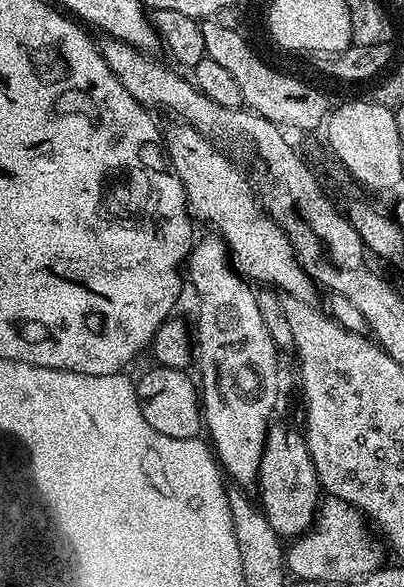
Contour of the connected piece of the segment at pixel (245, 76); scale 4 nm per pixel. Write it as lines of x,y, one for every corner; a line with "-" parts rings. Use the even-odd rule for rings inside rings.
216,19
201,22
204,47
207,57
216,59
236,79
245,108
259,113
264,119
290,129
314,129
323,124
328,116
326,97
318,89
313,89
306,81
293,77
290,73
277,73
270,65
265,65
254,54
254,49
241,37
238,29
220,27

